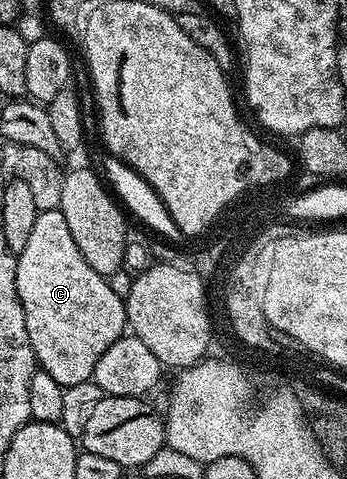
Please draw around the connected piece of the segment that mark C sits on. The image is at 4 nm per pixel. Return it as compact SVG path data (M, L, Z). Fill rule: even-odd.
M60 209L42 210L34 220L26 248L16 255L16 287L39 369L50 372L60 386L88 382L102 354L126 334L125 299L114 296L107 277L82 260Z

